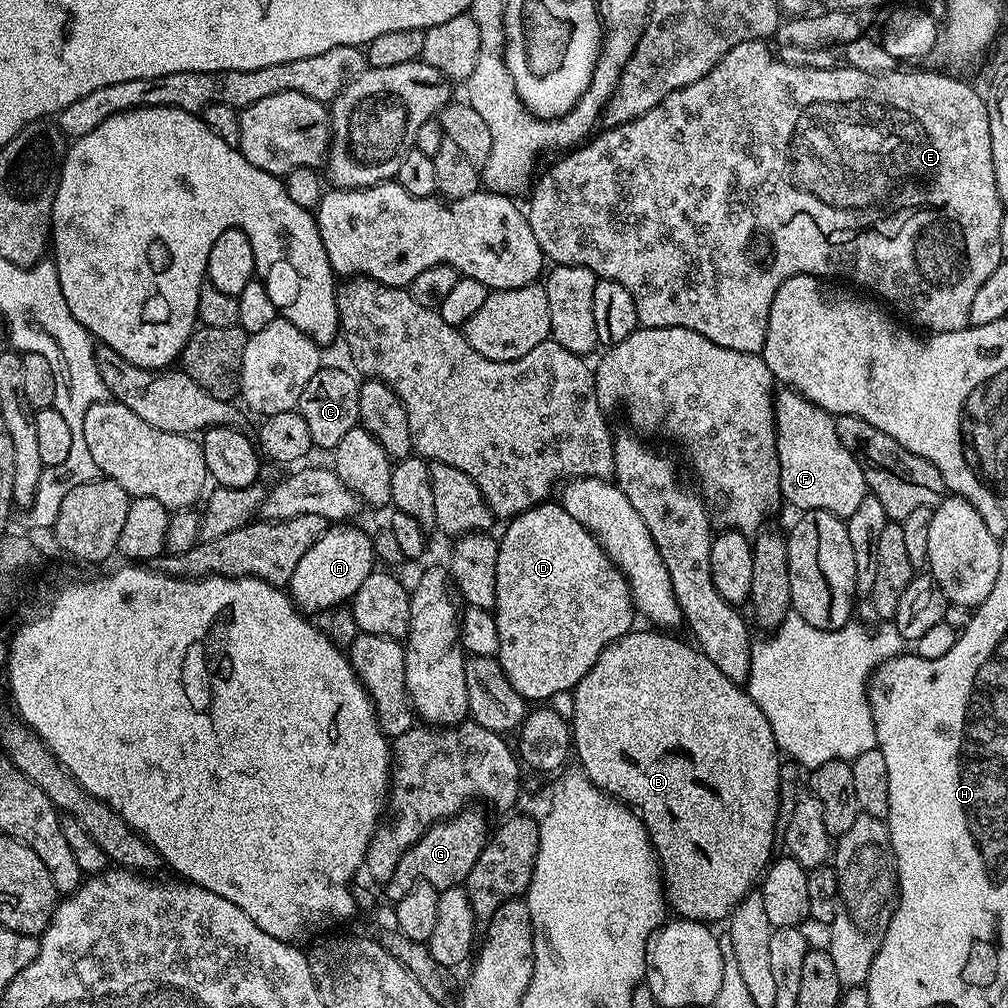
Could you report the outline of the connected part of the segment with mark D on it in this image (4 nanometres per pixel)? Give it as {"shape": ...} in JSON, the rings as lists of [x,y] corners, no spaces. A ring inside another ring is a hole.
{"shape":[[[545,502],[537,508],[531,508],[523,512],[521,516],[513,516],[507,521],[508,529],[504,537],[499,537],[498,543],[498,570],[496,571],[496,606],[494,615],[498,626],[498,659],[510,686],[518,690],[518,694],[528,702],[548,702],[560,692],[572,692],[584,675],[598,662],[602,650],[608,644],[613,644],[618,638],[622,638],[628,632],[633,631],[632,616],[634,617],[634,605],[632,592],[628,588],[628,579],[621,574],[619,568],[612,563],[611,558],[604,553],[600,543],[596,541],[591,532],[587,532],[559,503]]]}

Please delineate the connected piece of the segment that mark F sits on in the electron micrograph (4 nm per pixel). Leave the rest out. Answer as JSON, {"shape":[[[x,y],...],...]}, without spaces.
{"shape":[[[780,390],[775,393],[776,406],[776,449],[778,450],[778,466],[780,467],[780,494],[785,501],[788,500],[796,510],[822,510],[841,518],[847,518],[858,510],[862,498],[869,495],[868,483],[862,474],[862,466],[842,446],[842,438],[838,438],[838,430],[833,413],[820,408],[814,402],[800,395],[795,390]]]}

